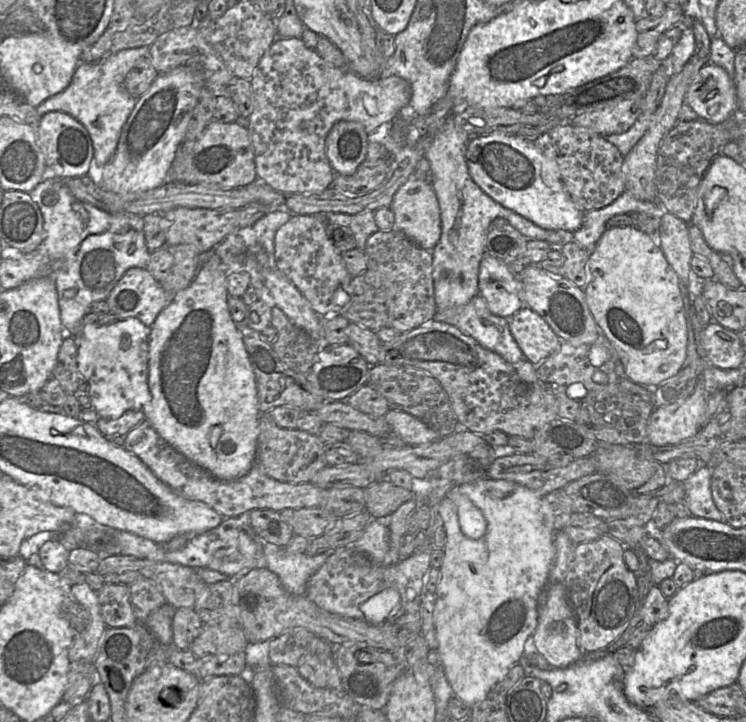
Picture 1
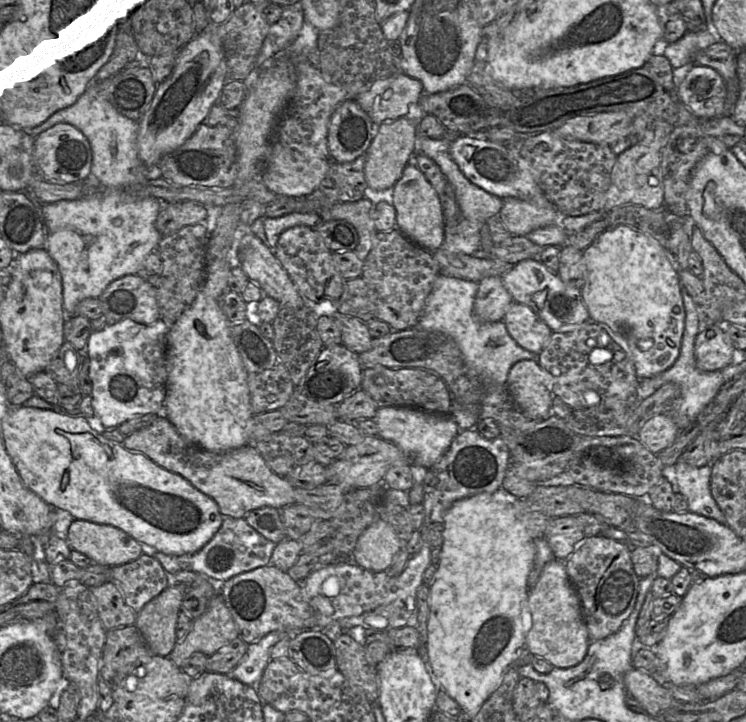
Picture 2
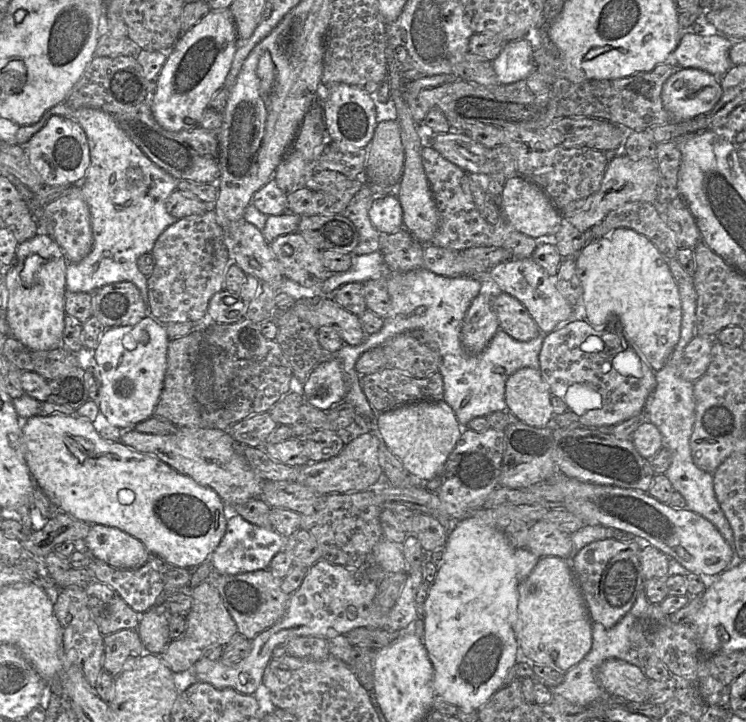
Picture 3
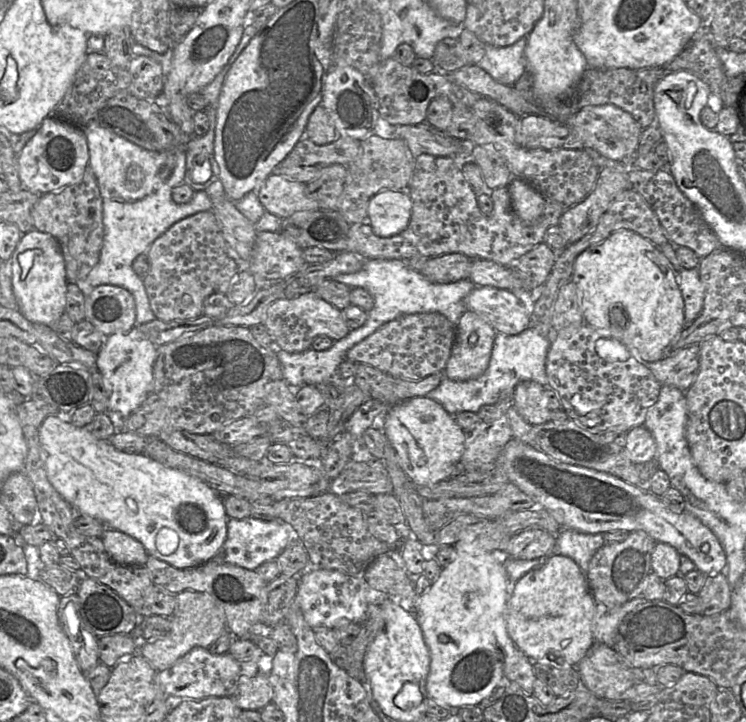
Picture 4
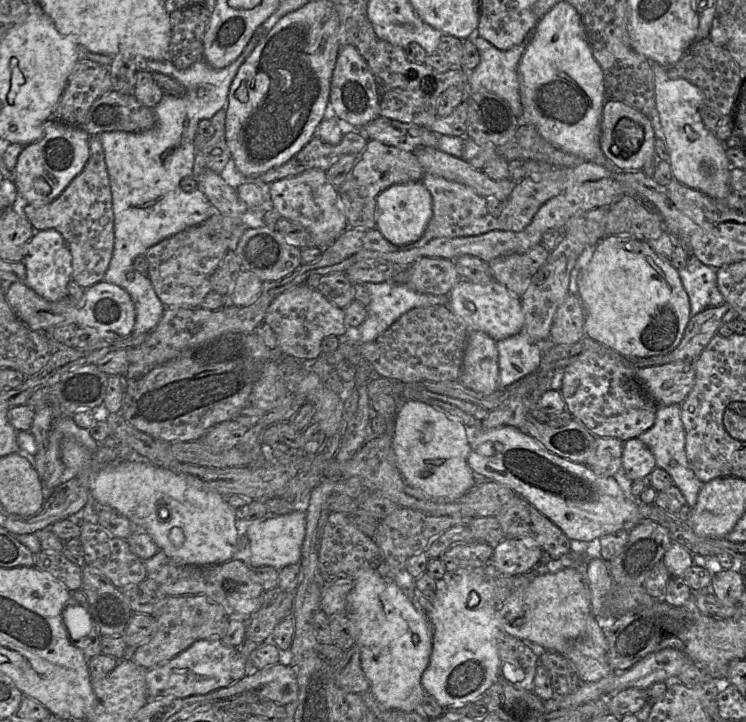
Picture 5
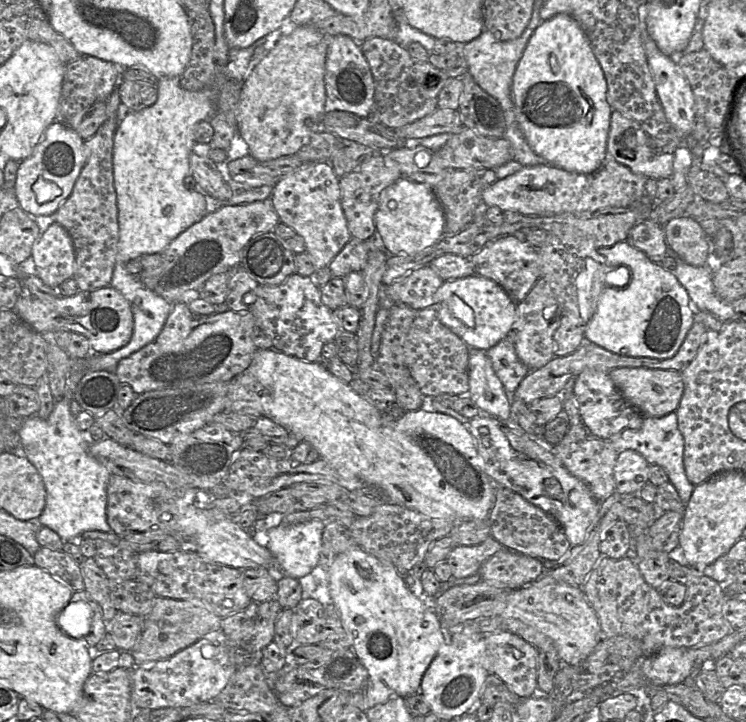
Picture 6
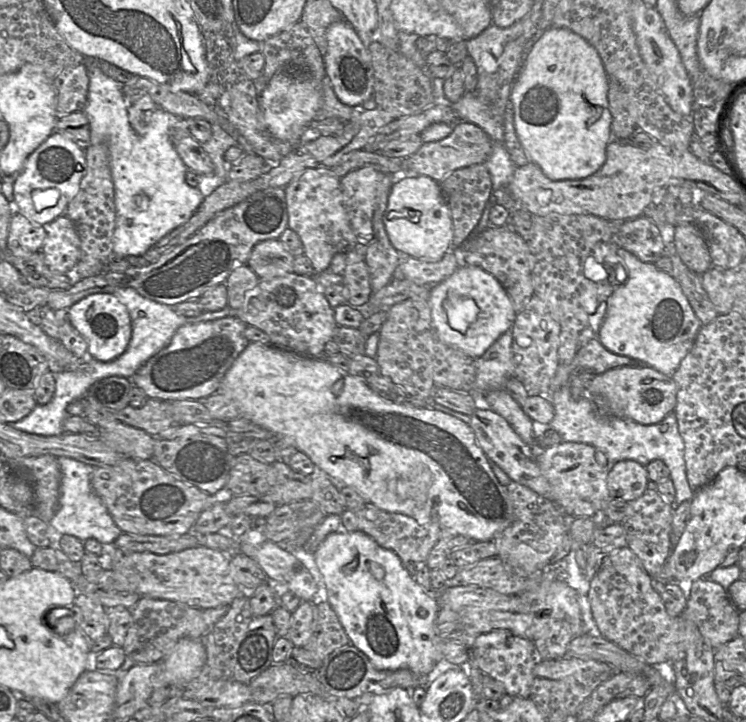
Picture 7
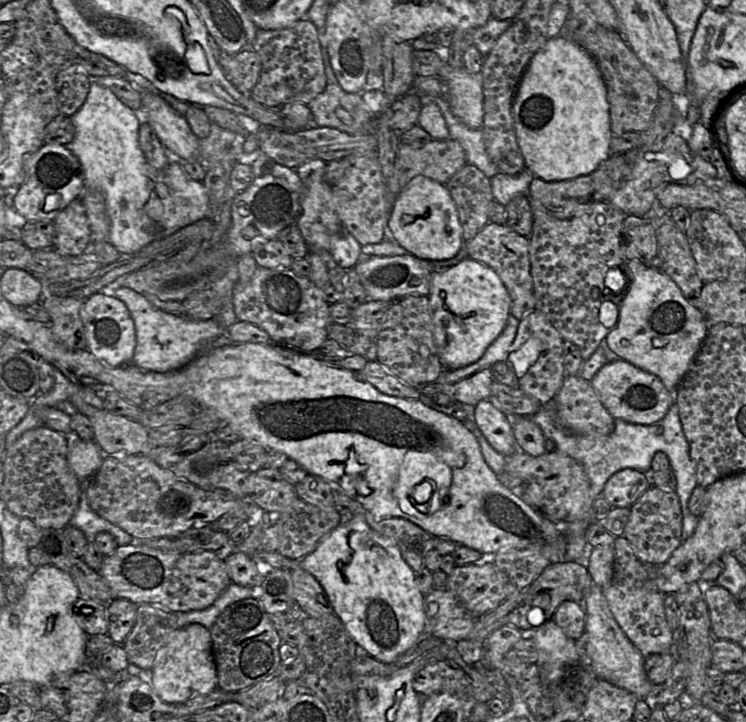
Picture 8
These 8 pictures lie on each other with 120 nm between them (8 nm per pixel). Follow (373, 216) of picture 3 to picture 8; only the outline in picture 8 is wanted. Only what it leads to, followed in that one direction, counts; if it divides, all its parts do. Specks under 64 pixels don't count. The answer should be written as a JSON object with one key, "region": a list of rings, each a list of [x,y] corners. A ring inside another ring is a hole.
{"region":[[[425,176],[414,177],[399,192],[388,227],[395,241],[410,255],[426,261],[455,257],[464,244],[463,228],[456,204],[447,187]]]}

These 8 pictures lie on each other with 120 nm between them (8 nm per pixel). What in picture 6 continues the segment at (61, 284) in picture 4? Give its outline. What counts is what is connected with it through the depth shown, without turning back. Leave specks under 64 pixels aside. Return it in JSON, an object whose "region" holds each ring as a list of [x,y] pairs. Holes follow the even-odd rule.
{"region":[[[59,223],[44,225],[32,247],[31,260],[36,275],[48,286],[59,285],[73,277],[76,256],[69,232]]]}

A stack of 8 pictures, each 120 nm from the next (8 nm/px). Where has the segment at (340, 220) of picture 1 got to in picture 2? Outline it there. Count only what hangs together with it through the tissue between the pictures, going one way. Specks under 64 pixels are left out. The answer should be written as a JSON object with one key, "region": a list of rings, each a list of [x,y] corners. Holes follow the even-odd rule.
{"region":[[[364,196],[353,202],[336,203],[330,208],[319,211],[325,221],[345,220],[352,224],[358,233],[358,244],[353,250],[364,261],[371,249],[377,229],[370,217],[372,201]]]}

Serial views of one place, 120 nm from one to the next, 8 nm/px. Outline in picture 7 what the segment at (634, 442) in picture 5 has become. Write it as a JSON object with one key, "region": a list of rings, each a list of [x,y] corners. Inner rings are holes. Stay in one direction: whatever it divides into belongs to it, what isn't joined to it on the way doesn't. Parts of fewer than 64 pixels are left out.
{"region":[[[633,460],[619,461],[608,473],[607,486],[611,498],[626,503],[640,498],[649,482],[645,466]]]}

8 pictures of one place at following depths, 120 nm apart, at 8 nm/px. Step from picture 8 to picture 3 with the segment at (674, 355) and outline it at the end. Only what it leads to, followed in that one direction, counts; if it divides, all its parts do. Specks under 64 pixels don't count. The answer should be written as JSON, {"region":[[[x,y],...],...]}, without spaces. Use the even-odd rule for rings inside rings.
{"region":[[[617,228],[607,236],[589,241],[584,248],[576,256],[577,273],[581,281],[583,294],[582,301],[586,309],[587,318],[592,324],[603,325],[611,323],[615,332],[620,329],[623,337],[628,341],[629,345],[636,351],[640,350],[648,363],[656,372],[662,369],[670,359],[681,336],[682,325],[682,302],[679,291],[679,284],[674,278],[668,259],[660,252],[656,245],[645,235],[636,232],[630,228]]]}

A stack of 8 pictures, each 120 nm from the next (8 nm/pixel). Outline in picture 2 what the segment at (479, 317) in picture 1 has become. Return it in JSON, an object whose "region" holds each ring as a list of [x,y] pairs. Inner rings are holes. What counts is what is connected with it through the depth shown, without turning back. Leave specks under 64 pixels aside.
{"region":[[[439,273],[417,326],[441,331],[452,337],[462,352],[469,378],[491,379],[495,383],[506,385],[509,370],[516,362],[525,359],[538,362],[539,353],[518,345],[509,335],[502,320],[486,322],[475,315],[473,308],[478,287],[478,282]]]}

